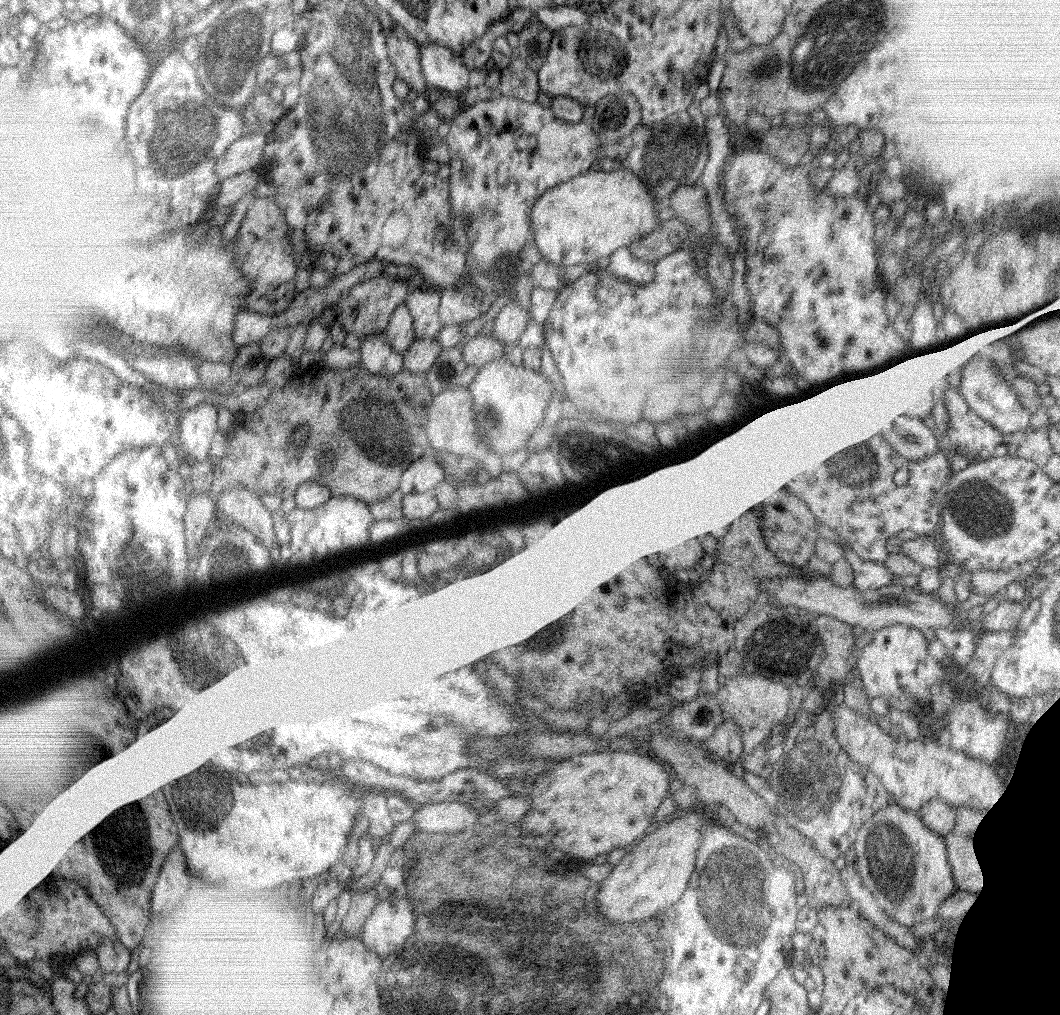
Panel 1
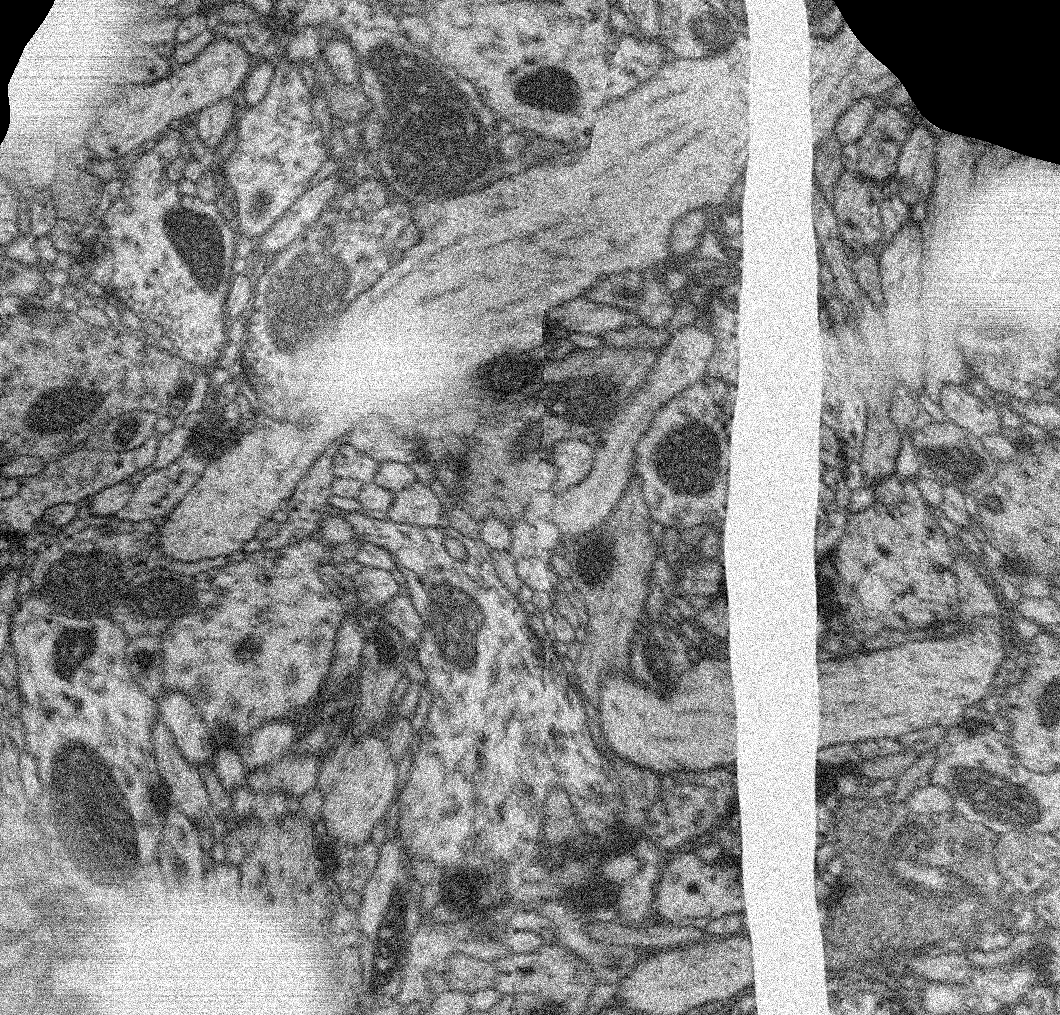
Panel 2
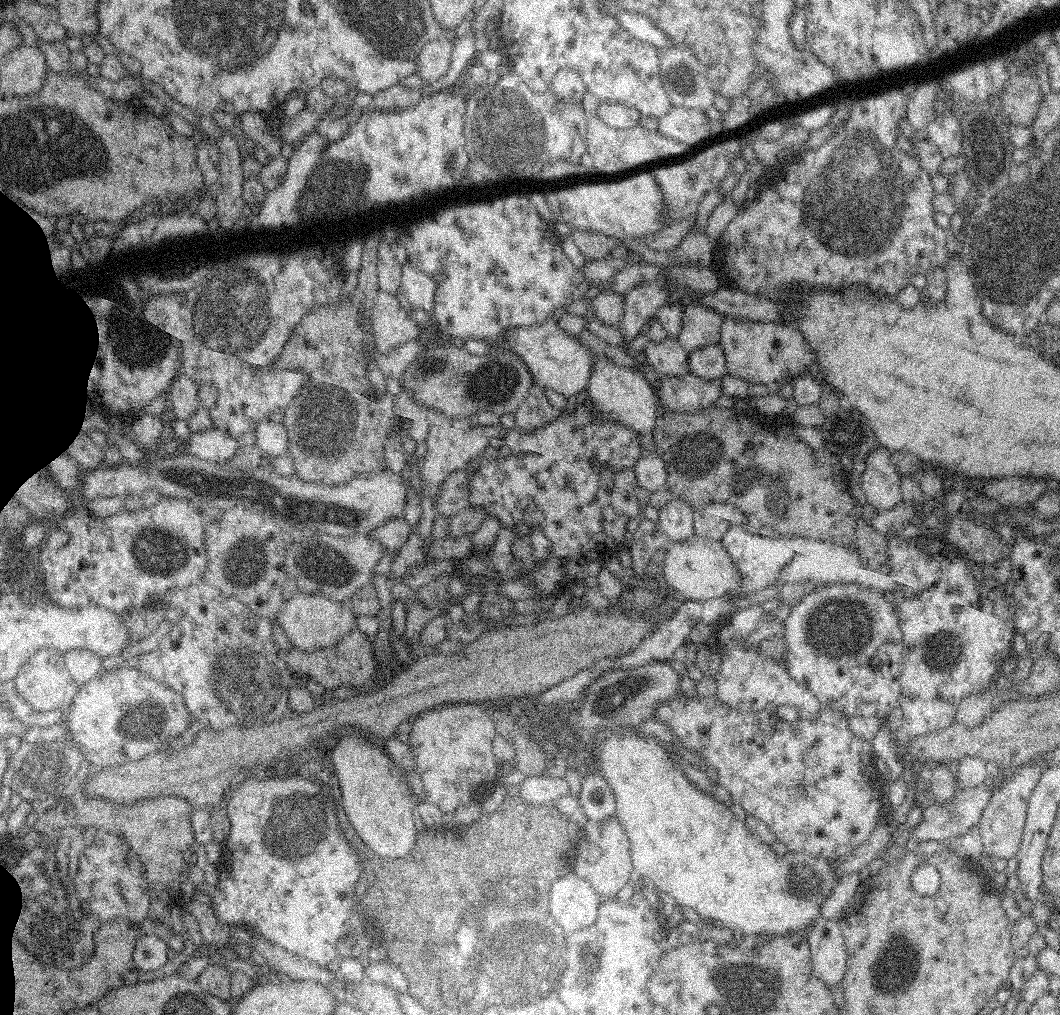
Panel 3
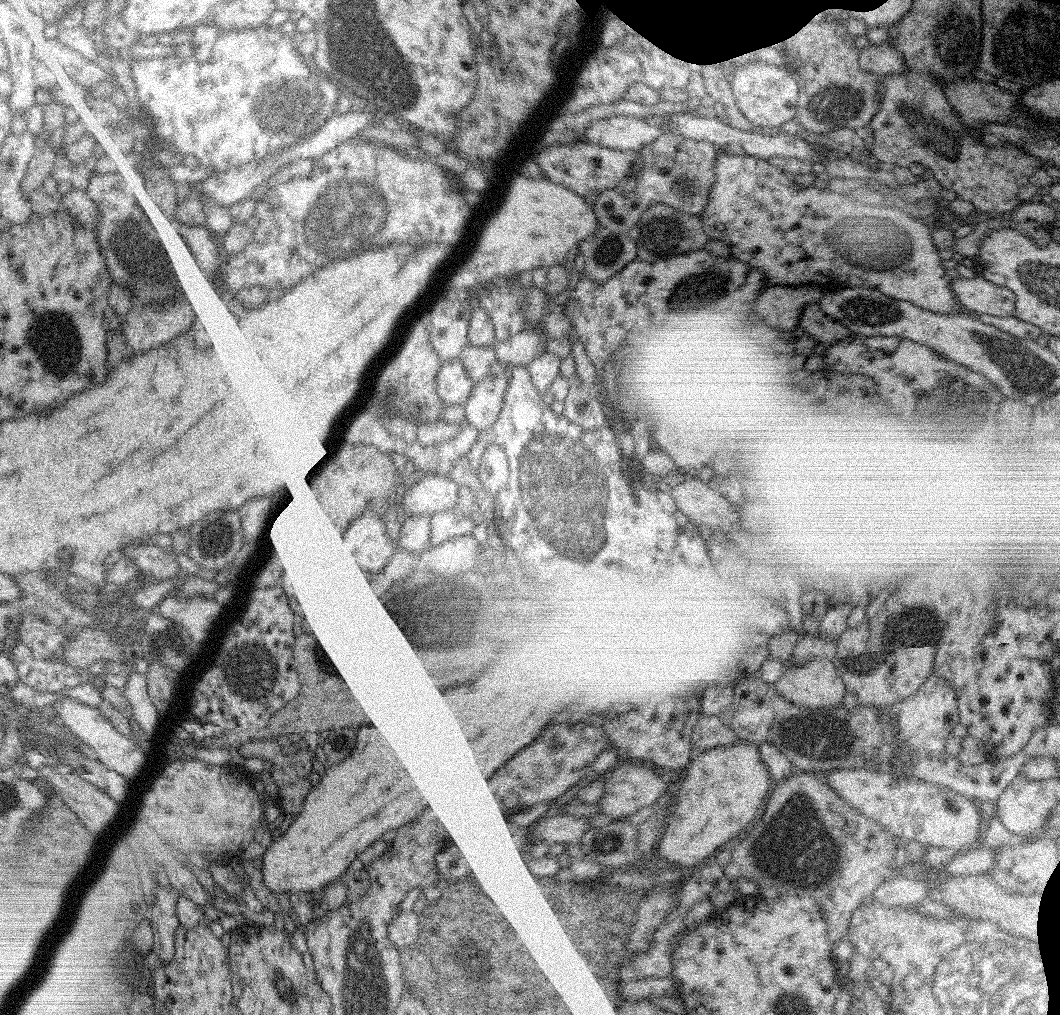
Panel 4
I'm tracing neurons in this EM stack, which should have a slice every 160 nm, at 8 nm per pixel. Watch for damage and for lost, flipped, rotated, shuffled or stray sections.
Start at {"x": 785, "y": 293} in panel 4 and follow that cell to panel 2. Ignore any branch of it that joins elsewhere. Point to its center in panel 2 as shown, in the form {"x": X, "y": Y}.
{"x": 191, "y": 733}

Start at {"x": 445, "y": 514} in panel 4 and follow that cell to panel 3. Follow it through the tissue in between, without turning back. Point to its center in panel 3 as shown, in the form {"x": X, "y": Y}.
{"x": 709, "y": 523}

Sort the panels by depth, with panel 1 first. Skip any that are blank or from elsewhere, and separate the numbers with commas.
1, 3, 2, 4

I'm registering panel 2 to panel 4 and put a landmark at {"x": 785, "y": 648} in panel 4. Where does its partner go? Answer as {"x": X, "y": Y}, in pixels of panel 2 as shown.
{"x": 467, "y": 978}

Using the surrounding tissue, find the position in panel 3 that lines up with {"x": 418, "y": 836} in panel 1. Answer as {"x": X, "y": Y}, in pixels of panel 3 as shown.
{"x": 583, "y": 820}

